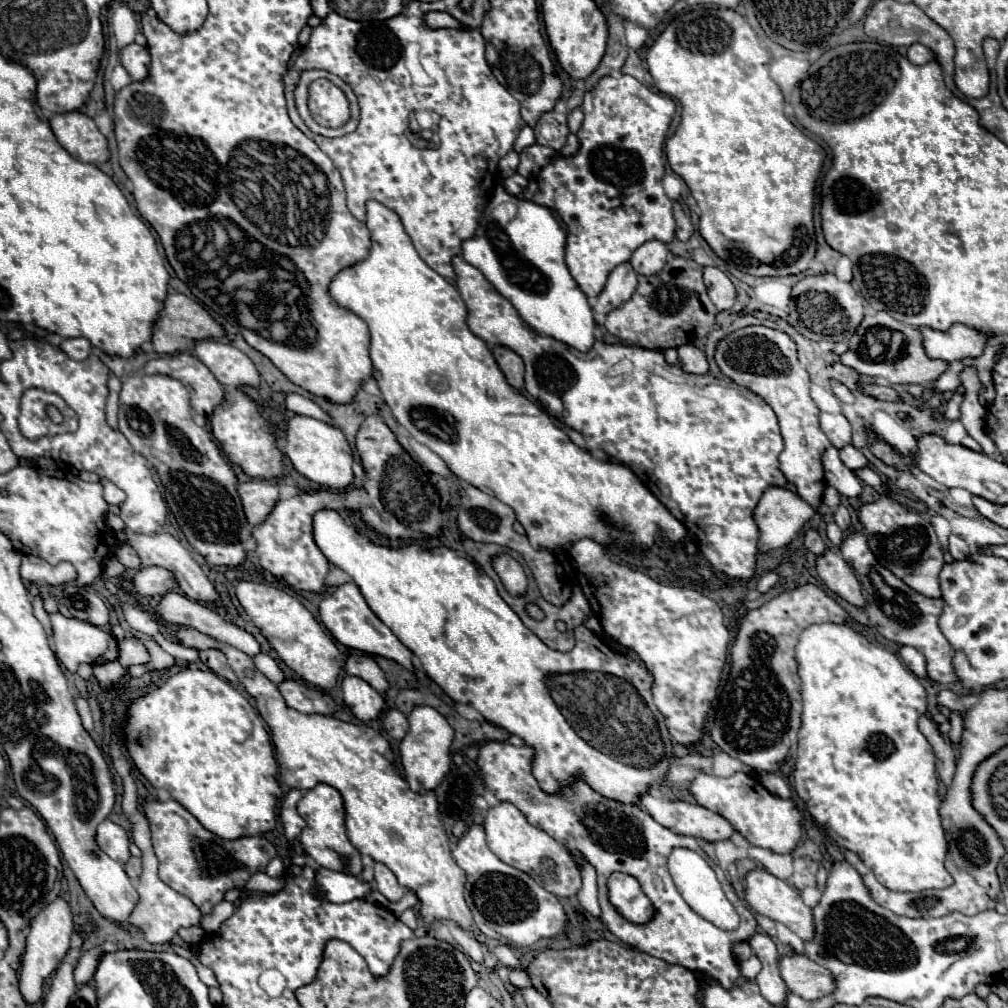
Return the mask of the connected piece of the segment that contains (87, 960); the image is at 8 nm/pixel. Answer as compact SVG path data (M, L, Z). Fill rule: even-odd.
M105 942L105 944L99 944L99 946L87 950L79 960L79 968L75 968L75 982L77 984L87 984L93 978L101 956L105 952L115 952L115 950L117 950L117 946L113 946L111 942Z

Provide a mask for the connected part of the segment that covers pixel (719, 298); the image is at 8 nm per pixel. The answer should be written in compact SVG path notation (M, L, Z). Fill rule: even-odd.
M703 268L703 282L707 286L707 294L719 312L729 310L735 302L735 286L719 268Z

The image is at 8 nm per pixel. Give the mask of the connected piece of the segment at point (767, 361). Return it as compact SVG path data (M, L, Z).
M747 326L725 336L715 350L715 362L725 378L741 384L761 396L777 414L783 452L779 454L779 468L795 488L795 492L813 508L819 508L825 490L821 454L831 446L829 438L819 428L819 408L809 396L811 380L807 370L797 360L795 342L779 330L765 326Z

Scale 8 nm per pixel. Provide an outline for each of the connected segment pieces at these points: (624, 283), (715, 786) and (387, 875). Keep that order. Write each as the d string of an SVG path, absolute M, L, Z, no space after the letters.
M621 264L617 266L609 278L607 284L603 288L603 292L599 294L599 302L595 304L595 312L599 314L609 314L615 308L619 308L623 302L627 302L633 292L637 288L637 274L631 268L631 264Z
M699 772L689 786L689 794L699 806L723 816L751 846L767 848L775 854L789 854L801 840L801 812L797 804L769 794L753 776L737 772L729 778L717 778L713 774Z
M379 862L373 864L373 870L375 870L375 888L377 888L389 902L399 902L401 896L405 894L405 888L397 882L395 874L393 874L385 864L379 864Z

